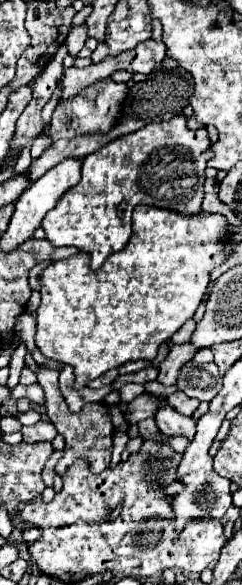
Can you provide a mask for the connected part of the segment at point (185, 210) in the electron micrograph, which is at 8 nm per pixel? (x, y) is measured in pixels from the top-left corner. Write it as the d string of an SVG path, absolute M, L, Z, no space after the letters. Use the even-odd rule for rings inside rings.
M182 114L108 142L82 160L82 180L44 218L46 240L54 246L76 246L80 252L90 254L90 268L98 270L110 254L120 252L128 244L132 234L130 216L138 204L174 210L182 216L200 214L208 148L210 138L206 128L188 130L186 116ZM160 148L182 150L178 154L152 154Z

